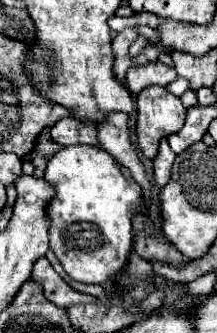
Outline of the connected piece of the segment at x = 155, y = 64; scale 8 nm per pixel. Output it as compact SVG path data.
M151 61L139 67L131 67L125 75L125 81L131 89L133 95L137 95L139 91L143 91L149 85L169 85L173 79L177 77L175 69L169 65L163 65L161 61Z

